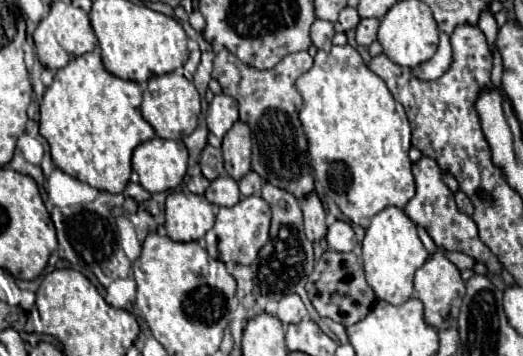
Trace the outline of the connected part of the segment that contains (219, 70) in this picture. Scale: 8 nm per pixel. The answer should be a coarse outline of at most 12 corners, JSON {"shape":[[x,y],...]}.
{"shape":[[219,50],[213,78],[239,102],[253,170],[313,190],[297,78],[309,52],[255,70]]}

